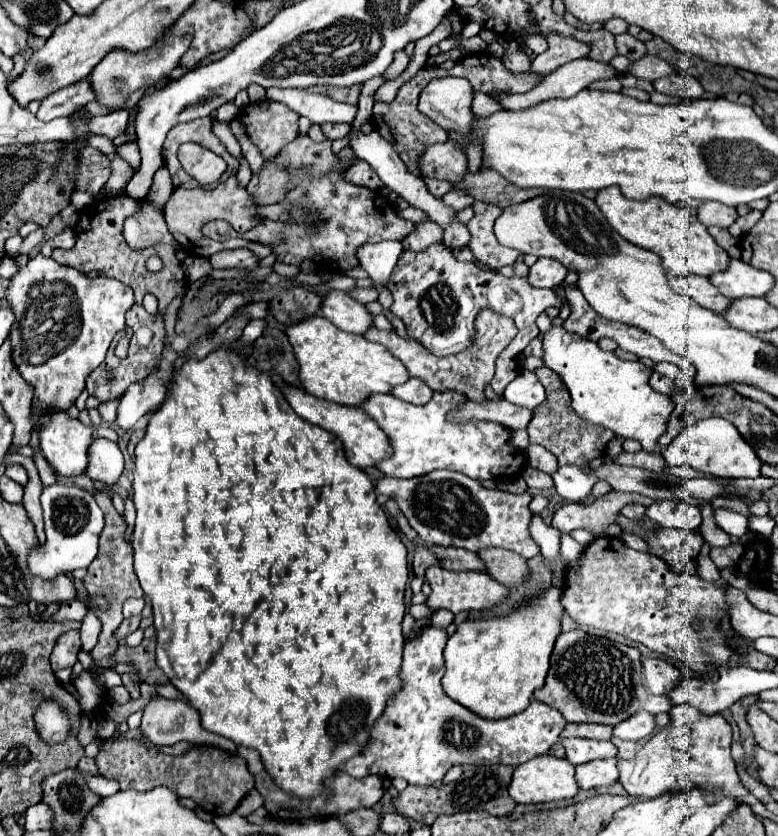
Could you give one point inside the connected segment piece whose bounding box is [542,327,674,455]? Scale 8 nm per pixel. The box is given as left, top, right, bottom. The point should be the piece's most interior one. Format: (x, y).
(606, 391)

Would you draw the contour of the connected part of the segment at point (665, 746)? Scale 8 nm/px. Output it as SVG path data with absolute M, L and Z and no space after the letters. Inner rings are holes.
M676 705L670 711L670 723L638 751L632 761L618 757L620 781L628 795L652 799L668 791L704 787L708 791L728 791L736 797L748 797L750 791L740 783L736 763L730 757L732 729L728 721L716 715L704 715L692 705Z

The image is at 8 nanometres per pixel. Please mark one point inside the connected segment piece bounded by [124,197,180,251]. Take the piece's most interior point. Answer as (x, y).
(146, 228)

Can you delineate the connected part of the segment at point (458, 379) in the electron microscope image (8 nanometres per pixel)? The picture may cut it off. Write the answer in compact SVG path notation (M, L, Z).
M490 309L480 311L476 319L476 341L472 347L464 349L462 353L450 355L450 357L434 357L430 351L420 347L414 339L402 339L396 331L380 331L376 327L370 327L364 337L368 341L376 341L384 345L396 359L402 361L402 365L408 369L410 377L418 377L426 381L434 391L458 391L470 399L484 397L484 385L492 381L494 377L494 363L500 351L510 343L510 339L516 335L516 327L508 317L500 317Z

